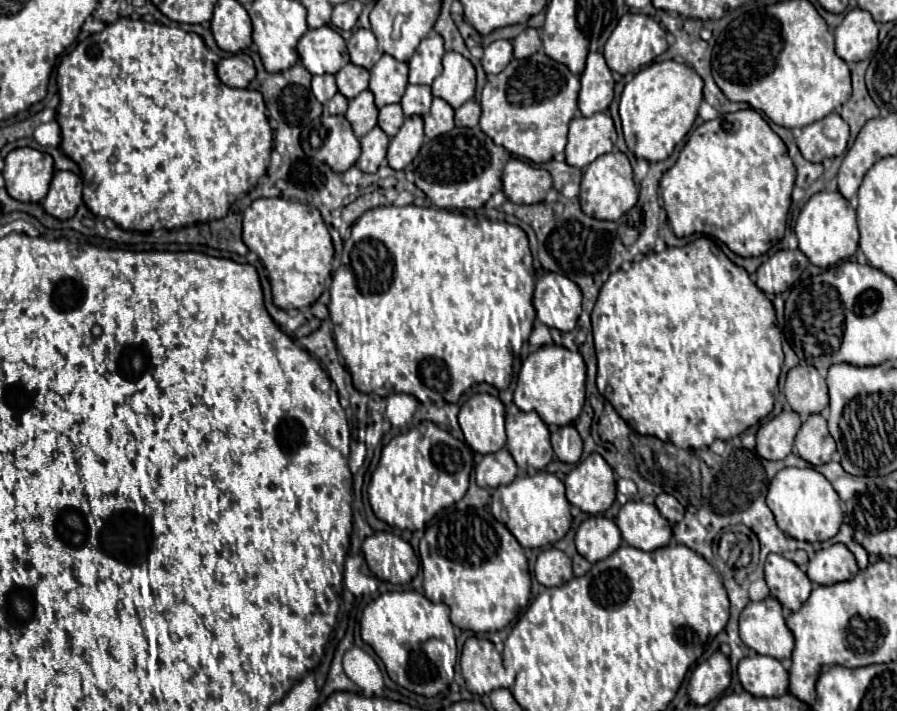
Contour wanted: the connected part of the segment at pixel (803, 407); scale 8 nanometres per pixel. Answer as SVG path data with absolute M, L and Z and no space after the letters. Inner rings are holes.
M807 364L789 370L785 382L785 396L789 406L801 418L817 414L829 404L829 390L825 378L821 378L819 372Z

